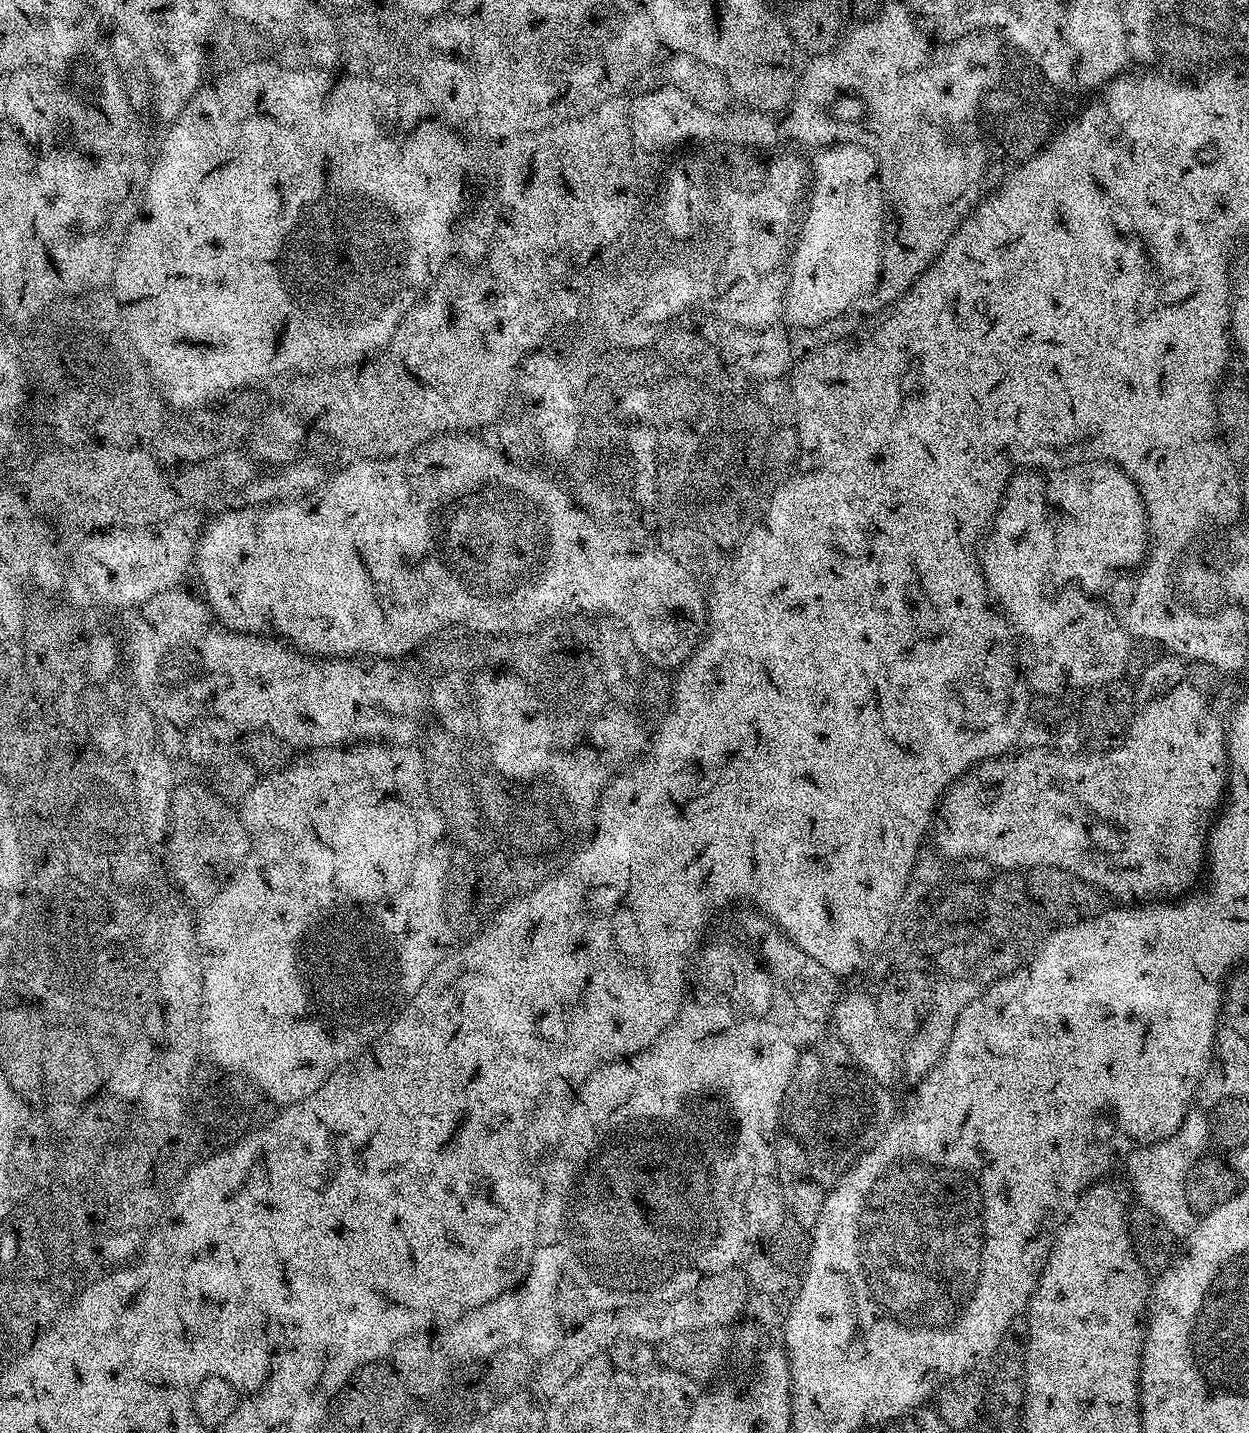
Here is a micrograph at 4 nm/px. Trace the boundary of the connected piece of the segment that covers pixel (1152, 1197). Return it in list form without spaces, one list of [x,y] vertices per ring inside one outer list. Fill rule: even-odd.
[[[1189,1110],[1182,1126],[1162,1142],[1142,1146],[1126,1158],[1130,1192],[1138,1199],[1139,1207],[1150,1210],[1161,1219],[1177,1237],[1187,1237],[1198,1223],[1197,1213],[1193,1212],[1186,1198],[1186,1178],[1190,1170],[1209,1151],[1212,1131],[1208,1125],[1209,1113],[1204,1110]],[[1208,1148],[1208,1149],[1207,1149]],[[1132,1183],[1132,1184],[1131,1184]]]

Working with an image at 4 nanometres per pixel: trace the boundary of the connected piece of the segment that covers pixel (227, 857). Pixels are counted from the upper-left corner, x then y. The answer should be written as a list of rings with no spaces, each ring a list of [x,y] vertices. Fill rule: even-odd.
[[[183,784],[172,793],[170,810],[168,811],[168,872],[176,879],[176,884],[192,900],[207,902],[214,899],[224,888],[225,884],[232,879],[240,870],[240,865],[248,856],[252,845],[248,840],[248,831],[243,820],[240,819],[239,811],[231,808],[227,799],[216,795],[211,787],[203,788],[200,784]]]

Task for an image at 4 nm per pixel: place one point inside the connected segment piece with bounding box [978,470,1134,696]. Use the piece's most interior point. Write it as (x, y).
(1075, 642)

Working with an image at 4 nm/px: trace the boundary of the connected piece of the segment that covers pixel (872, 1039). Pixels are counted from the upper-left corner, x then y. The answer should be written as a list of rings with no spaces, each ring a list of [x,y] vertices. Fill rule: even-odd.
[[[848,992],[837,999],[832,1005],[831,1023],[836,1023],[835,1039],[841,1040],[846,1046],[848,1053],[852,1055],[852,1061],[863,1070],[867,1076],[874,1078],[878,1083],[885,1086],[892,1086],[892,1083],[902,1076],[902,1065],[904,1063],[904,1048],[902,1047],[901,1037],[893,1030],[882,1018],[882,1014],[878,1010],[875,999],[871,995],[867,996],[864,992]]]

